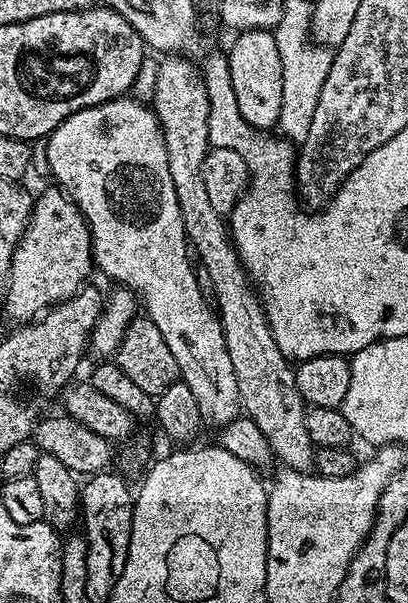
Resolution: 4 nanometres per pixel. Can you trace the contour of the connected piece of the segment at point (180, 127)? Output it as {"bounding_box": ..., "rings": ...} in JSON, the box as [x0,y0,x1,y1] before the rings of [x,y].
{"bounding_box":[153,55,316,474],"rings":[[[183,55],[164,56],[158,66],[153,108],[169,155],[169,175],[173,175],[173,187],[177,191],[190,248],[194,256],[195,253],[199,256],[198,264],[204,265],[213,279],[219,322],[229,351],[229,363],[233,363],[242,412],[261,427],[265,439],[269,439],[272,454],[281,464],[287,465],[283,467],[310,474],[315,468],[316,447],[309,439],[309,427],[305,427],[308,406],[301,391],[297,391],[295,370],[273,339],[262,304],[229,236],[228,222],[213,211],[213,202],[201,179],[201,163],[205,163],[209,148],[209,95],[205,91],[203,74],[194,60]]]}

